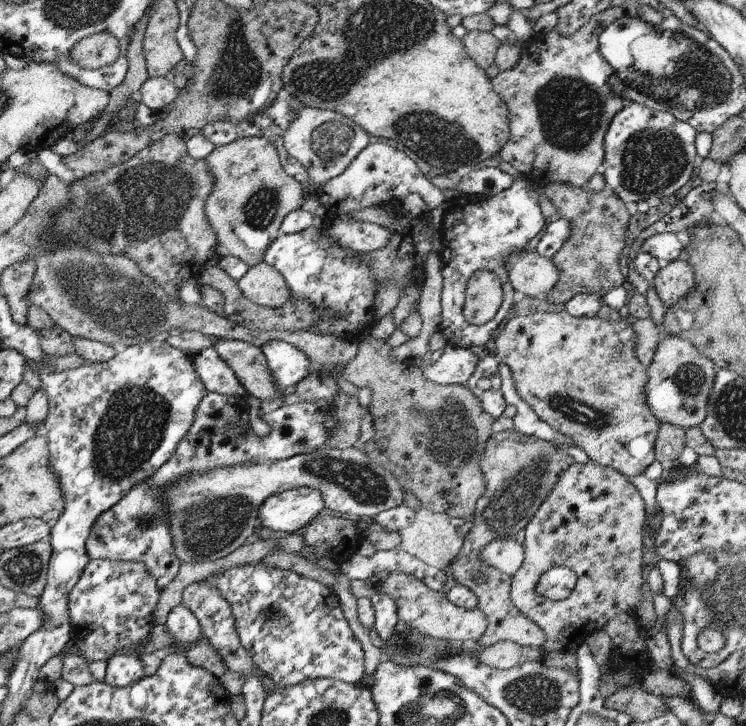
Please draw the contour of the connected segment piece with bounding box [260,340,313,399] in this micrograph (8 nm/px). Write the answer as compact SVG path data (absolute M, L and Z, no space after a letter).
M268 340L260 346L260 350L270 367L274 384L282 390L282 398L292 396L313 366L306 354L283 340Z

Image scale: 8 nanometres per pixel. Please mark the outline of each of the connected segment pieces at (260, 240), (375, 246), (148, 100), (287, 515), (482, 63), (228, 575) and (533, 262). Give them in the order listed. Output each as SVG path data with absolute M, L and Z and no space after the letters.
M242 137L230 144L214 148L204 160L208 171L215 178L212 194L204 204L204 213L218 237L219 255L238 257L250 267L262 263L266 258L268 247L281 235L283 220L292 211L300 209L305 202L304 194L307 192L303 184L287 173L282 165L278 146L264 137Z
M339 218L332 223L324 223L324 232L340 244L340 248L367 253L386 248L392 234L386 227L369 222L342 222Z
M148 77L136 97L153 111L160 112L179 96L179 89L166 77Z
M306 487L294 488L269 496L267 502L260 507L258 523L262 528L270 528L274 532L278 530L278 532L292 534L296 530L300 530L302 526L307 526L315 516L324 510L326 510L326 506L320 490Z
M468 31L461 41L466 54L484 70L495 62L496 52L501 45L500 40L489 32Z
M259 563L235 566L205 580L210 586L214 586L230 604L244 650L250 654L257 668L268 675L275 686L294 687L295 684L317 678L340 680L346 684L358 684L362 680L364 651L342 613L338 597L328 586L297 574L292 569L280 570Z
M522 248L506 258L508 282L516 292L526 296L544 297L558 281L558 270L552 259L540 256L536 250Z

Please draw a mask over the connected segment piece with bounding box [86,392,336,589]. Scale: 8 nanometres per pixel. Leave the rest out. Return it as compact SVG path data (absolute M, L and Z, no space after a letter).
M207 393L195 411L191 430L179 443L171 459L150 479L135 486L114 507L96 520L86 544L88 556L91 560L140 560L142 564L147 565L152 576L159 582L159 588L165 589L179 574L182 566L180 557L176 556L171 528L168 528L168 516L170 516L168 502L162 500L166 488L172 487L172 484L190 472L208 472L214 468L248 462L282 461L297 454L310 453L328 442L336 426L334 412L335 404L329 400L309 403L300 401L290 406L283 405L273 412L260 416L270 426L270 434L260 438L251 429L244 400L238 400L234 396L224 396L224 393Z

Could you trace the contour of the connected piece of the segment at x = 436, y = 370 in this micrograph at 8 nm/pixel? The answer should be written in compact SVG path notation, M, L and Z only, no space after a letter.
M447 343L437 362L424 367L423 373L428 380L438 382L439 385L466 385L467 380L476 370L478 360L480 358L470 349Z

